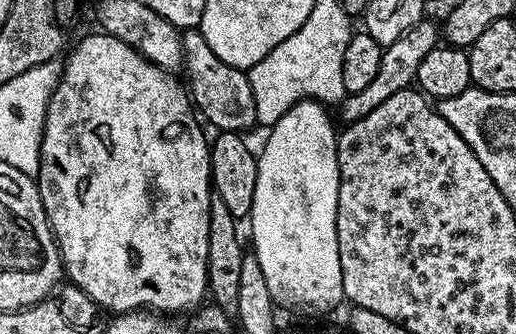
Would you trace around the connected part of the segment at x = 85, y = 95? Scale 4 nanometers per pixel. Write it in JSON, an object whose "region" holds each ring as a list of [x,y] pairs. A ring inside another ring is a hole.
{"region":[[[102,30],[95,31],[94,36],[85,36],[73,48],[73,53],[69,57],[64,57],[65,64],[61,68],[61,79],[57,82],[57,88],[51,94],[49,105],[47,106],[47,114],[45,115],[45,125],[43,126],[43,138],[41,139],[41,165],[36,174],[37,189],[41,195],[43,202],[43,210],[49,219],[49,225],[53,231],[53,236],[57,240],[57,249],[61,255],[61,266],[64,275],[67,277],[68,283],[74,288],[83,290],[83,294],[96,302],[97,307],[109,314],[122,314],[124,312],[136,312],[138,310],[152,310],[158,314],[177,314],[173,312],[189,312],[201,299],[206,299],[207,289],[209,287],[209,279],[207,278],[207,226],[209,225],[209,197],[211,195],[211,181],[209,178],[209,145],[210,141],[205,140],[206,129],[203,127],[202,121],[199,119],[198,113],[195,111],[192,99],[187,91],[186,85],[182,83],[172,72],[165,72],[159,66],[155,66],[147,58],[143,58],[143,54],[139,54],[131,46],[127,46],[127,42],[119,42],[119,38],[109,36]]]}

